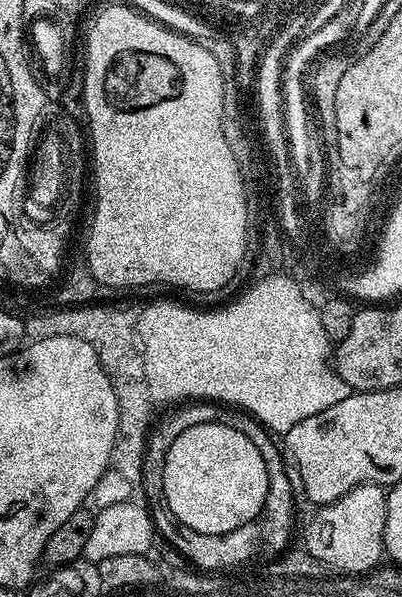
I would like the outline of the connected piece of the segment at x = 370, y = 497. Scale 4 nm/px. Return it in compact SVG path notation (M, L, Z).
M364 483L362 486L357 486L348 491L344 496L340 496L340 500L329 502L327 506L321 507L317 511L318 515L310 522L310 527L306 530L306 550L305 553L315 558L316 561L322 562L326 568L334 572L341 572L343 575L365 575L364 572L373 571L375 567L383 561L384 558L384 520L386 519L386 490L380 486L373 486L372 484Z

